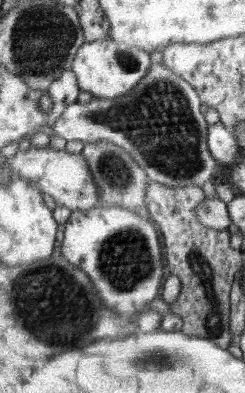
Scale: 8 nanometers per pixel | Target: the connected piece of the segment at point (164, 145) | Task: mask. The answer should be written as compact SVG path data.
M163 61L151 65L151 69L146 76L131 89L127 95L117 97L117 99L97 98L83 105L75 102L67 107L63 115L55 120L55 124L47 129L55 137L61 137L67 141L82 141L84 144L99 141L109 141L122 147L131 155L139 168L147 173L149 180L167 186L190 186L202 187L205 181L211 179L215 167L216 159L211 157L207 149L207 123L203 115L199 113L199 97L197 91L190 82L179 77L173 70L163 65Z

